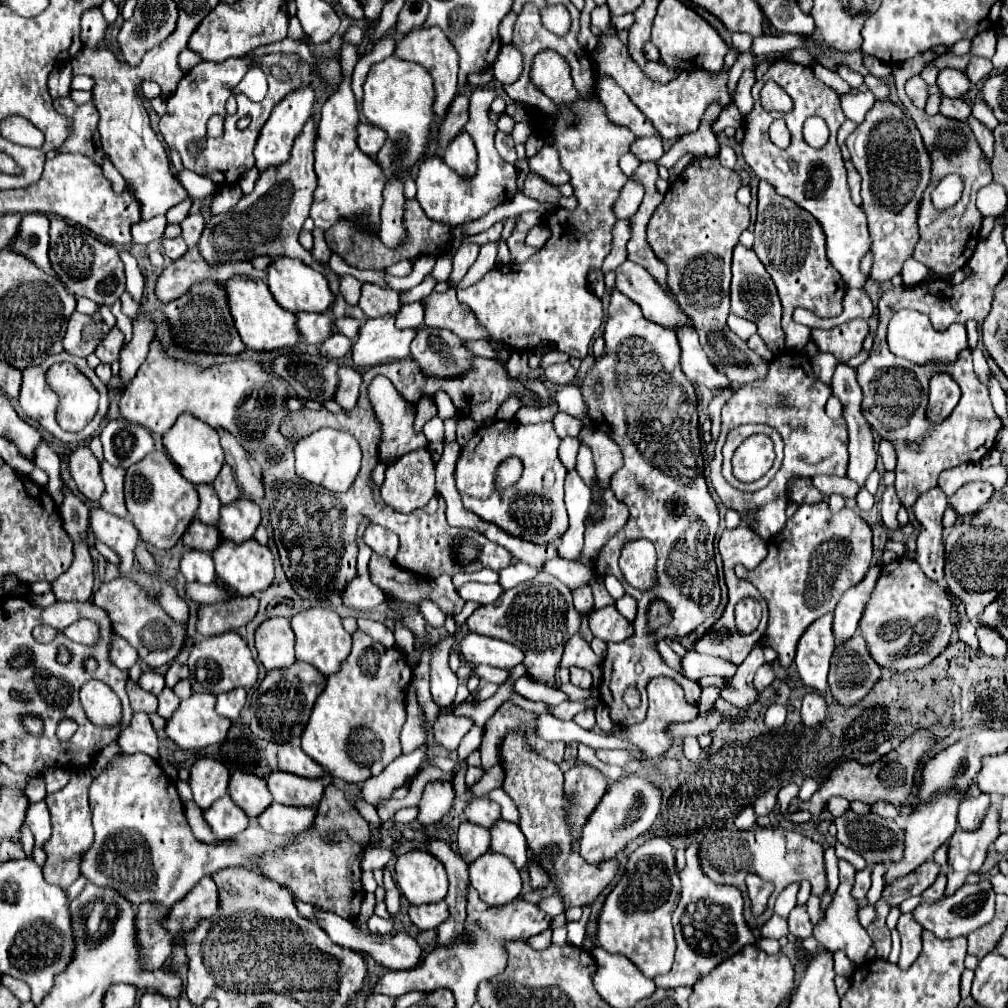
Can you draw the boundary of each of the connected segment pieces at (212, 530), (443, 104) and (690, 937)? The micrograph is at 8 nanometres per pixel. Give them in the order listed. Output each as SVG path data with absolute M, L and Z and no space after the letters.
M197 518L191 520L191 524L187 526L185 534L181 536L181 542L185 548L193 548L193 550L205 550L211 552L217 544L219 544L219 532L215 526L207 526L203 522L199 522Z
M423 26L413 28L405 36L401 36L401 40L397 40L395 56L399 56L401 60L417 62L431 74L433 88L435 88L433 112L437 116L445 116L445 108L449 108L451 100L457 94L457 72L459 72L459 56L455 52L455 46L449 44L449 38L445 36L445 32L441 32L441 28L423 28Z
M693 842L687 848L687 864L681 870L681 900L673 912L677 952L669 974L657 976L657 988L677 988L693 986L693 982L721 964L725 958L733 956L747 944L755 944L755 936L743 918L743 896L737 886L713 882L701 868L699 858L701 842Z

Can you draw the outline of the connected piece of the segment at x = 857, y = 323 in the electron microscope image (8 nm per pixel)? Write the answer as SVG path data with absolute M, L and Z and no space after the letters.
M851 320L831 330L811 330L811 340L815 340L819 350L833 354L839 362L846 362L861 352L867 332L865 320Z

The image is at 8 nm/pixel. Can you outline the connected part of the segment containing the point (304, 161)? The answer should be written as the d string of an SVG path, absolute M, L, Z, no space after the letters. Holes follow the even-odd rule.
M309 118L303 132L297 136L293 144L291 158L279 166L269 166L267 170L261 170L251 194L247 194L229 212L217 214L207 220L207 226L199 240L199 250L209 262L229 262L233 260L233 256L237 260L251 260L253 256L259 254L269 256L289 254L291 258L299 258L305 264L313 266L313 270L321 274L333 272L327 264L313 260L311 252L299 244L299 232L303 222L309 218L313 192L317 188L317 176L313 170L315 140L317 140L317 124L313 118ZM279 242L283 242L283 250L279 250L281 248Z

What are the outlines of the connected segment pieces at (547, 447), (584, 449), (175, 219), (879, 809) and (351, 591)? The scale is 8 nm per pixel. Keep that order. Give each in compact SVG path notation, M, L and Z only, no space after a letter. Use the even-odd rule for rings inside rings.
M497 420L491 426L481 426L481 430L463 446L455 462L455 482L463 506L475 512L477 516L481 516L483 520L493 522L505 532L519 536L523 540L535 544L555 542L567 530L567 510L563 500L563 480L567 468L561 464L557 456L559 442L561 440L555 434L551 422L521 426L521 424ZM507 456L521 458L525 464L525 472L523 478L511 490L495 492L493 486L495 466ZM545 470L555 472L555 484L549 490L543 488L541 484Z
M585 444L579 448L575 470L585 480L585 484L591 486L591 482L595 480L595 466L593 466L593 454L591 454L589 446L585 446Z
M183 200L181 204L173 206L169 212L167 212L167 222L169 224L181 224L187 216L189 216L189 210L191 210L191 200Z
M877 802L877 804L873 804L871 812L879 814L879 816L885 816L885 818L895 818L899 814L899 810L893 804L889 804L889 802Z
M361 524L357 531L356 543L359 548L357 576L347 584L347 588L341 592L341 602L355 610L373 610L383 602L383 590L371 582L369 576L369 558L372 550L363 540L363 530L367 524Z

